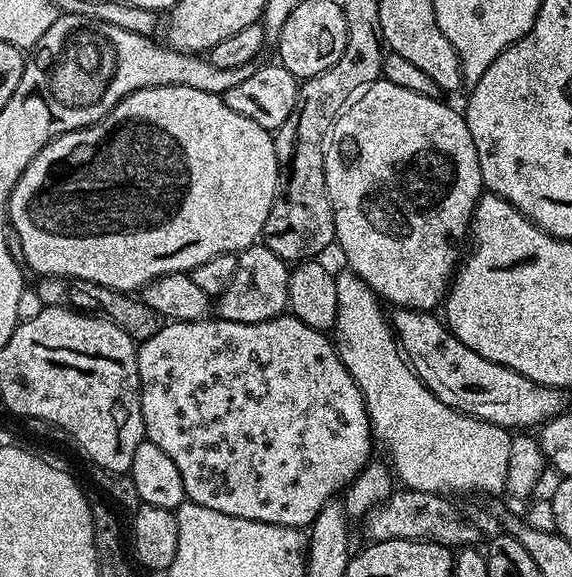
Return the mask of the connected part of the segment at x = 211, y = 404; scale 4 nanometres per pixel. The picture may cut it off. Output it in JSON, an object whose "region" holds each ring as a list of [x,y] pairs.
{"region":[[[283,314],[264,322],[228,322],[221,318],[166,322],[160,331],[152,334],[152,338],[141,341],[137,349],[138,386],[142,389],[140,406],[146,427],[145,439],[160,446],[160,450],[164,450],[164,454],[176,462],[176,470],[180,470],[180,478],[184,478],[186,500],[191,504],[208,506],[208,510],[220,510],[222,514],[250,519],[252,522],[302,530],[313,524],[322,507],[335,499],[371,463],[372,429],[362,392],[356,386],[352,374],[348,374],[331,337],[300,322],[293,314]]]}

